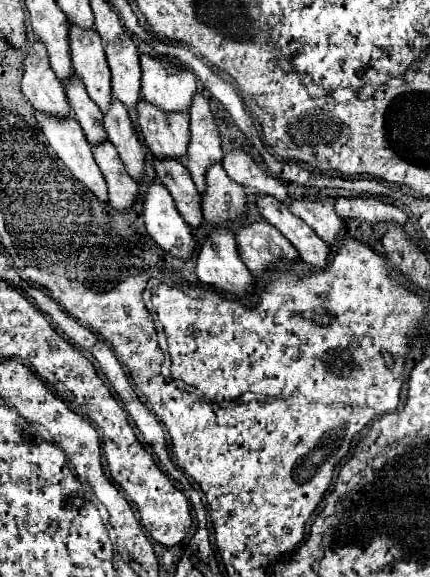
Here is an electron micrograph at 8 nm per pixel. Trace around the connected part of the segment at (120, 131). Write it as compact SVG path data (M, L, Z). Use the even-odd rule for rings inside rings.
M115 96L111 98L111 106L103 116L103 128L107 132L107 140L117 148L117 152L119 152L127 172L133 176L133 180L141 178L143 148L135 134L127 108Z

